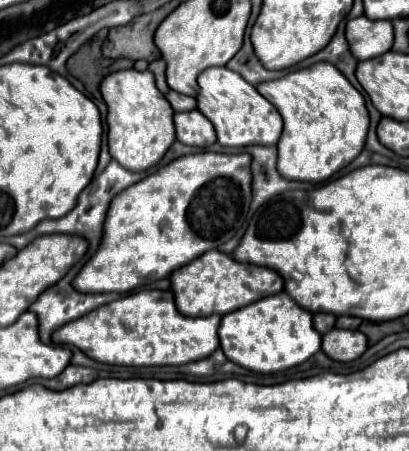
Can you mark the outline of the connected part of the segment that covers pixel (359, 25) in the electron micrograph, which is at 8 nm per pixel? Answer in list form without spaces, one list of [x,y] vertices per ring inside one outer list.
[[[365,16],[347,22],[345,30],[351,54],[357,60],[381,56],[393,46],[393,26],[387,20],[369,20]]]

